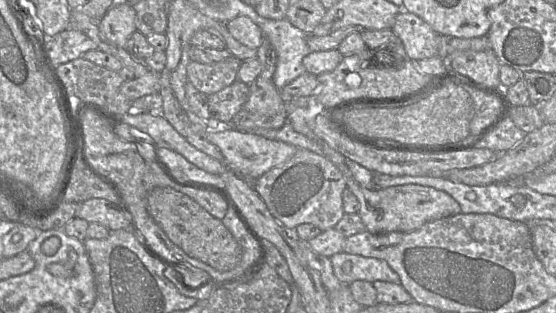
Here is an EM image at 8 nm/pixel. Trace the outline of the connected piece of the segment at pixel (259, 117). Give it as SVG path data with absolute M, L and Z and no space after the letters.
M263 37L257 49L257 59L261 64L261 73L249 84L249 96L238 113L231 119L230 124L243 132L255 132L257 129L279 129L287 122L286 103L282 99L279 89L273 83L276 69L276 52L268 39Z

